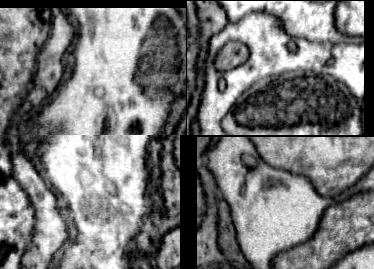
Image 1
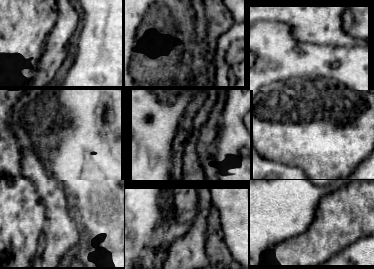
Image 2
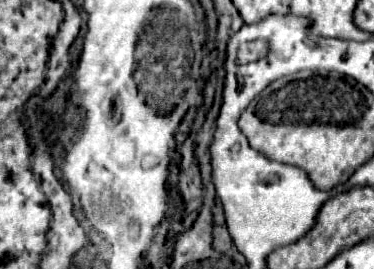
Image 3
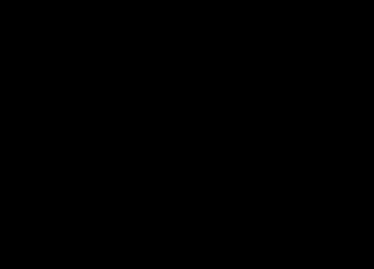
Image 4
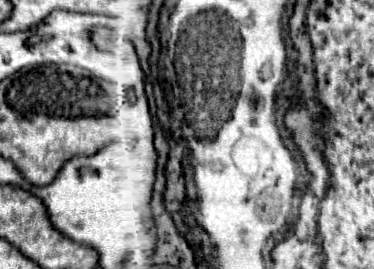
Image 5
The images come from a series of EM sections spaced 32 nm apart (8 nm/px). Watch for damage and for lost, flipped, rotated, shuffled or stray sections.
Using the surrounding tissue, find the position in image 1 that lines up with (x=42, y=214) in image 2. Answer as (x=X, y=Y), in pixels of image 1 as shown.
(x=35, y=215)

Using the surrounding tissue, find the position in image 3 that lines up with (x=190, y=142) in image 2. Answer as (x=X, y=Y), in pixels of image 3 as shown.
(x=182, y=144)

